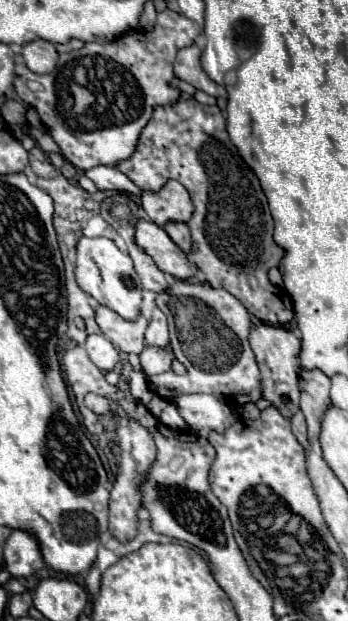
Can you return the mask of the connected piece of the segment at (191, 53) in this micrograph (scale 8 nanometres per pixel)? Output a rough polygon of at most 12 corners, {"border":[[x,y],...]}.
{"border":[[196,44],[182,48],[174,62],[174,74],[194,88],[216,98],[226,88],[208,78],[200,66]]}

